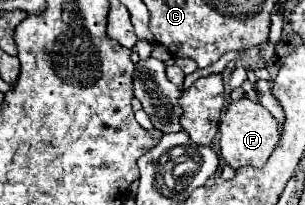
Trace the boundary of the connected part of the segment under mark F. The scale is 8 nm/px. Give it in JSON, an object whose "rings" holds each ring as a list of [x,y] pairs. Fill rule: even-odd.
{"rings":[[[243,95],[241,99],[227,105],[227,109],[219,121],[219,133],[221,133],[221,139],[219,139],[221,157],[233,169],[247,167],[247,165],[263,167],[279,141],[277,119],[265,107],[251,101],[249,95]]]}

